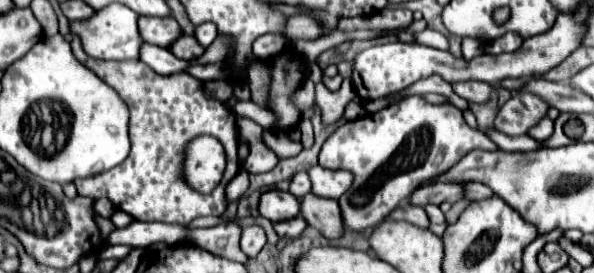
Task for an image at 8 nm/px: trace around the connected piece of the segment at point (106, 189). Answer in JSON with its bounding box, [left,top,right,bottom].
[72,35,240,225]

